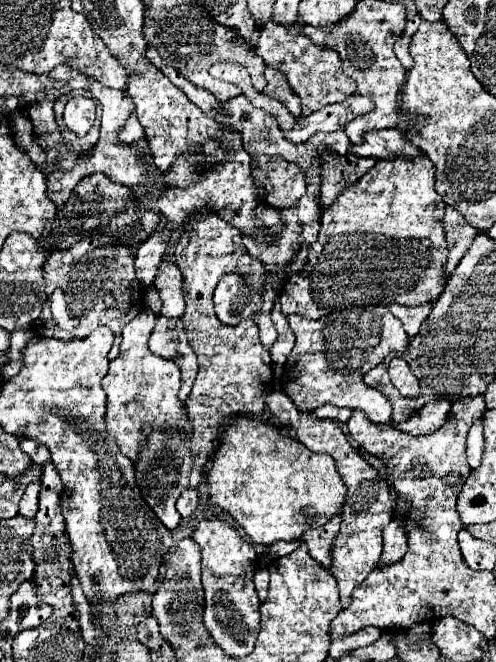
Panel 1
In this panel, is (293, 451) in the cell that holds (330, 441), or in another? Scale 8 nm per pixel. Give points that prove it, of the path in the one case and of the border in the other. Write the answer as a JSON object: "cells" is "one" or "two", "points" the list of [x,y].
{"cells":"two","points":[[295,438],[309,448],[311,452],[329,454],[335,461],[336,467],[338,467],[337,472],[346,486],[346,498],[340,514]]}

